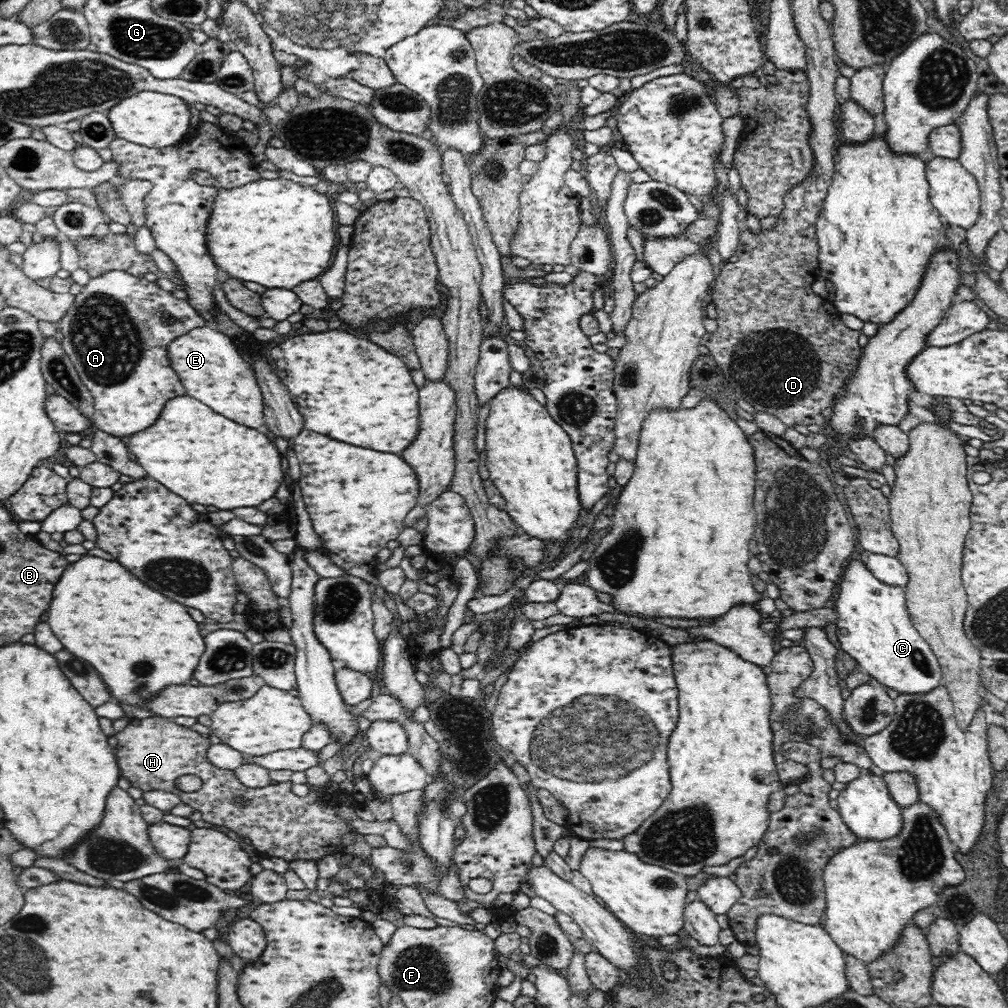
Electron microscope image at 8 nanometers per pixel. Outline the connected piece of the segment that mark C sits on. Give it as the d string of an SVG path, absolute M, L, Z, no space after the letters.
M847 560L849 565L839 582L838 600L836 600L835 635L840 642L840 648L849 654L857 664L857 669L869 674L872 680L884 685L884 688L895 690L898 695L915 695L929 693L942 685L942 669L931 646L920 636L910 620L907 609L905 590L898 586L888 586L880 583L864 565L864 561Z

